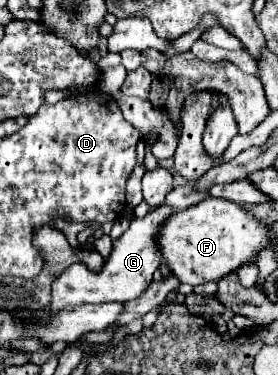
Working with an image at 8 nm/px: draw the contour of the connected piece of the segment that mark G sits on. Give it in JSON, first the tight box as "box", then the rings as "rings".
{"box":[52,206,174,314],"rings":[[[158,206],[152,212],[148,212],[144,218],[134,218],[130,228],[112,242],[112,252],[104,260],[102,270],[92,272],[86,264],[72,264],[64,270],[54,282],[52,282],[52,314],[58,314],[60,310],[68,306],[82,306],[82,304],[104,304],[104,302],[128,302],[134,298],[140,298],[146,292],[146,286],[152,282],[152,274],[162,264],[162,258],[158,254],[158,248],[154,246],[154,234],[158,232],[160,224],[172,216],[174,210],[170,206]]]}

